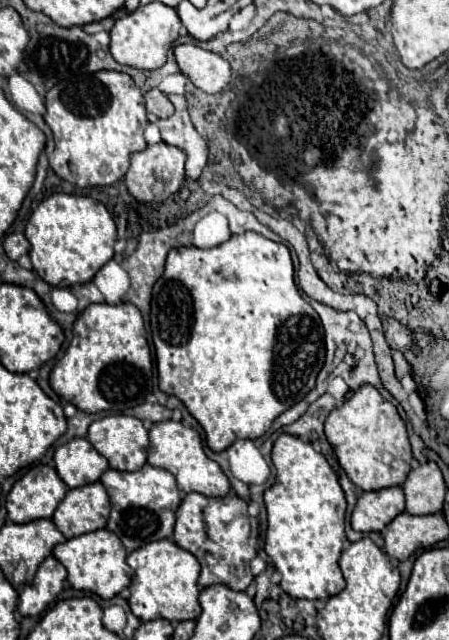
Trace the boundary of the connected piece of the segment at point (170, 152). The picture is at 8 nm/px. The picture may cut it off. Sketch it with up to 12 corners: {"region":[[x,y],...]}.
{"region":[[164,141],[130,157],[124,177],[140,203],[168,199],[186,153]]}

